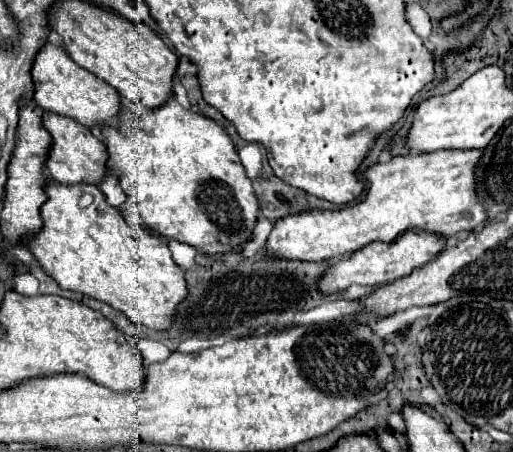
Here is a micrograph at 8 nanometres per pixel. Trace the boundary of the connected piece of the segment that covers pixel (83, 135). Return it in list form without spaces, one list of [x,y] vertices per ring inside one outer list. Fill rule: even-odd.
[[[44,113],[44,125],[52,135],[52,149],[48,153],[46,169],[50,177],[62,185],[72,185],[72,183],[90,183],[90,185],[100,185],[104,177],[108,175],[108,151],[106,145],[84,125],[70,117],[60,117],[56,113]]]

